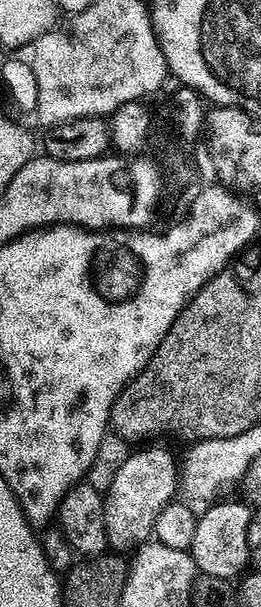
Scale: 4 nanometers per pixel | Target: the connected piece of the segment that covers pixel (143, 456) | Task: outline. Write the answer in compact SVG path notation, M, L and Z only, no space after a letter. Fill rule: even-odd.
M156 445L141 446L144 447L141 451L133 450L121 461L104 495L106 537L113 552L132 553L141 543L149 542L153 538L158 515L177 498L181 464L177 456L175 459L166 448L152 446Z

